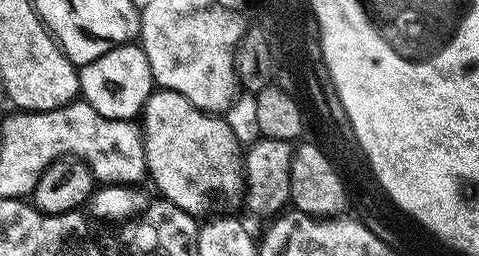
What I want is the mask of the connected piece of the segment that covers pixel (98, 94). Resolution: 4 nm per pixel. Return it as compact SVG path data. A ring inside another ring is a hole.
M138 42L117 44L108 54L100 54L100 58L81 65L78 87L81 99L104 118L113 120L134 120L156 89L148 54Z

